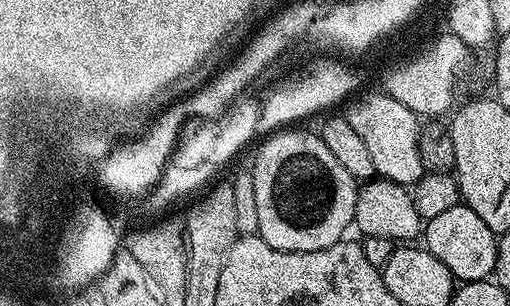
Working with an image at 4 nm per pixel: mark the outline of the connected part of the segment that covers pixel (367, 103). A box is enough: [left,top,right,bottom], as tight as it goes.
[344,91,425,187]

